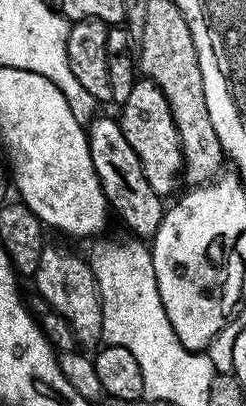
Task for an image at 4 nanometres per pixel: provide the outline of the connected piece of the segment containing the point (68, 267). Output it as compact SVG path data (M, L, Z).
M48 244L40 252L40 264L32 275L32 282L38 289L37 297L67 321L79 347L97 347L102 342L102 299L98 297L98 285L85 257L77 258Z

